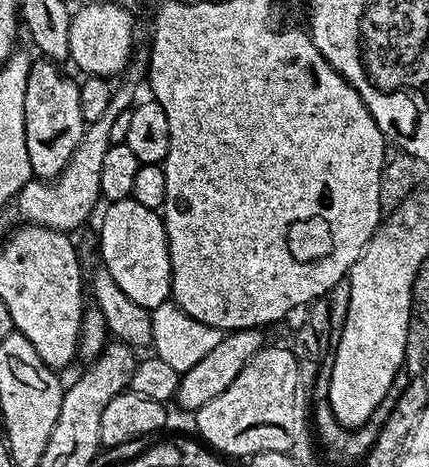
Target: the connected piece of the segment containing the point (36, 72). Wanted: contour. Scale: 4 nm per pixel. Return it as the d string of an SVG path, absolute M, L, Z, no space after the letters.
M31 61L28 88L24 88L24 140L30 173L38 180L49 180L64 172L88 125L80 112L79 83L73 82L62 69L57 62Z

